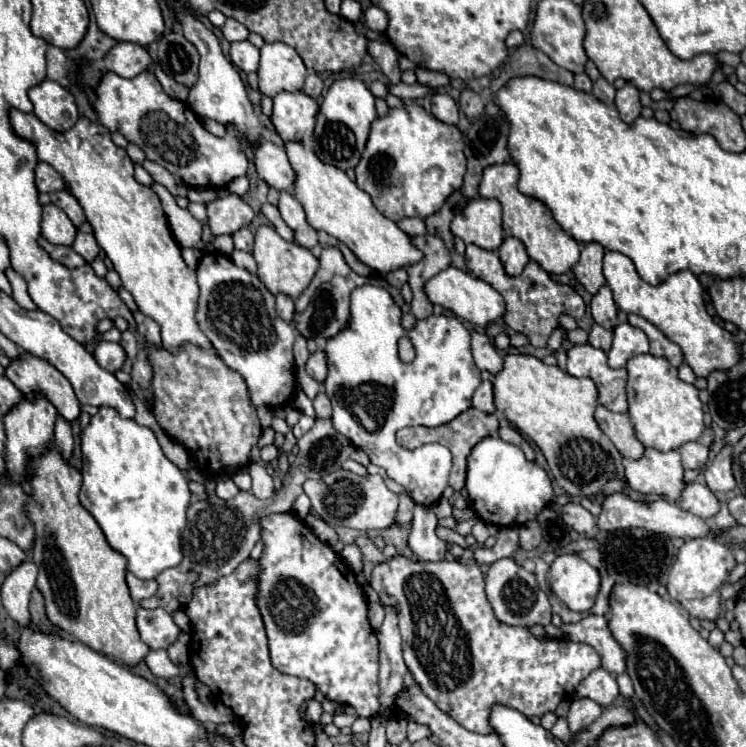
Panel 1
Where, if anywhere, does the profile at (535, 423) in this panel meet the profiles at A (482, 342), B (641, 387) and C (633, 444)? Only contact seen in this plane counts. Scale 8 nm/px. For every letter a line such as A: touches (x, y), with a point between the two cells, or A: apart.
A: touches (502, 366)
B: apart
C: touches (605, 433)

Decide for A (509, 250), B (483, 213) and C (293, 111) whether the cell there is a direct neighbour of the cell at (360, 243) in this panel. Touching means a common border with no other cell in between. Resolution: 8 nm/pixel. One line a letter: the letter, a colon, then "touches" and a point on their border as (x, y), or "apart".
A: apart
B: apart
C: touches (296, 141)

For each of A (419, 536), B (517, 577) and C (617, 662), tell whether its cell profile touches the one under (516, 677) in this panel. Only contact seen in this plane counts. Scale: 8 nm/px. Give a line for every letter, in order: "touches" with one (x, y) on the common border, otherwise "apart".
A: touches (428, 561)
B: touches (493, 609)
C: touches (589, 646)

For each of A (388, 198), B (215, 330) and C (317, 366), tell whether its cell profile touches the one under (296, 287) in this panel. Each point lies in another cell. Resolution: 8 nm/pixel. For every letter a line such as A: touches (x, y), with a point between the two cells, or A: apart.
A: apart
B: touches (264, 285)
C: apart

